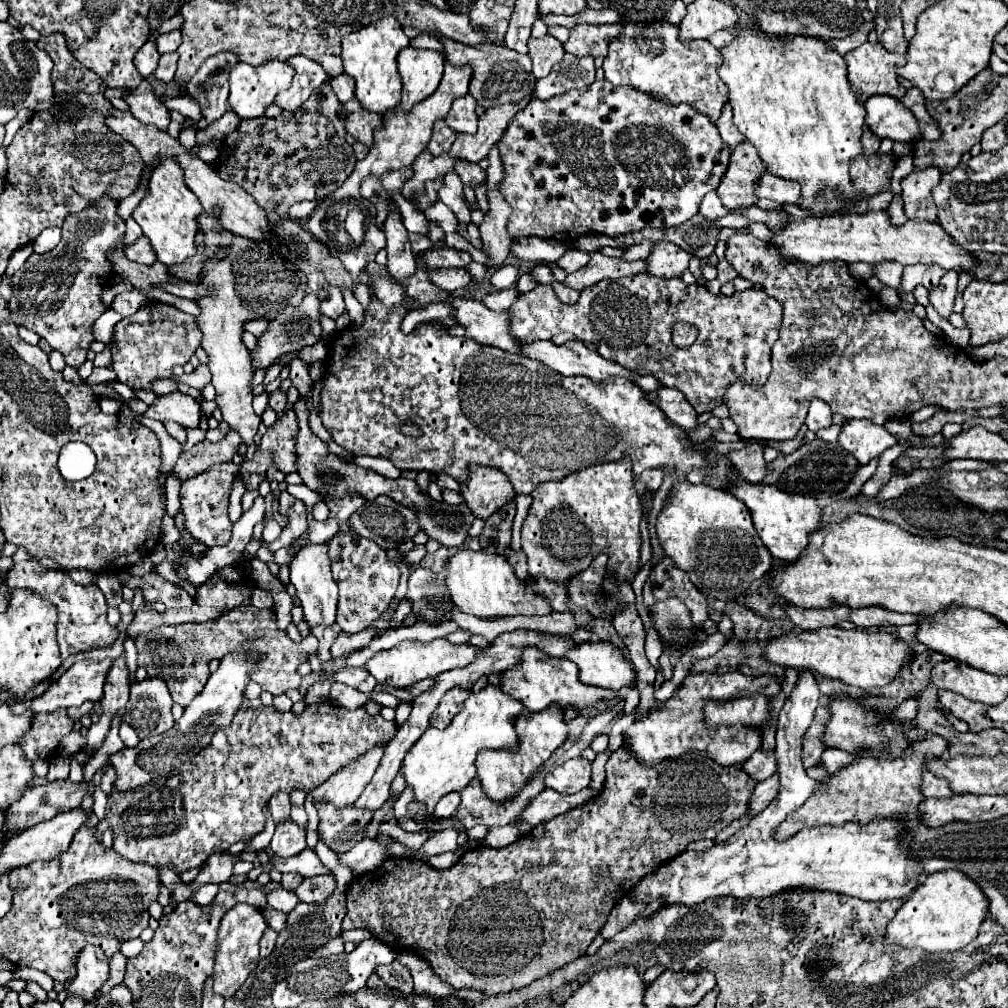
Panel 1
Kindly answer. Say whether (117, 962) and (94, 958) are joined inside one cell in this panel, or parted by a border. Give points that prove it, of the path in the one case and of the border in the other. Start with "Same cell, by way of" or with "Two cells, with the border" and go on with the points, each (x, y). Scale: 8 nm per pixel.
Two cells, with the border (93, 999), (97, 990), (109, 979), (110, 959)

